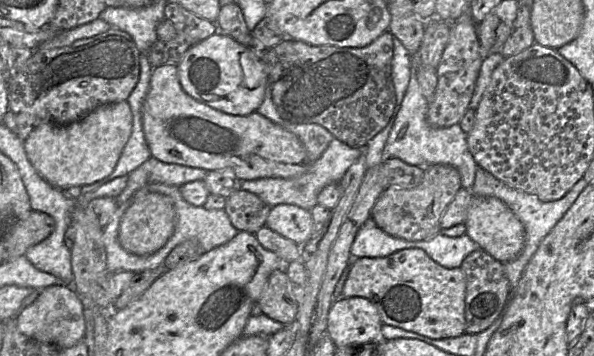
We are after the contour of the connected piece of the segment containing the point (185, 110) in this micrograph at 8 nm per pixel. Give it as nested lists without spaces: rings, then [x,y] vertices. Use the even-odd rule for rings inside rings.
[[[167,63],[154,67],[151,74],[149,90],[143,102],[142,118],[144,135],[146,142],[149,146],[151,156],[165,163],[180,164],[194,168],[202,168],[207,171],[231,170],[235,174],[235,176],[241,181],[255,180],[259,178],[295,178],[305,173],[308,169],[308,166],[312,164],[307,158],[307,154],[302,142],[294,133],[274,123],[270,119],[260,114],[258,111],[243,116],[227,114],[217,109],[214,109],[188,95],[183,90],[179,82],[178,65],[176,64]]]

